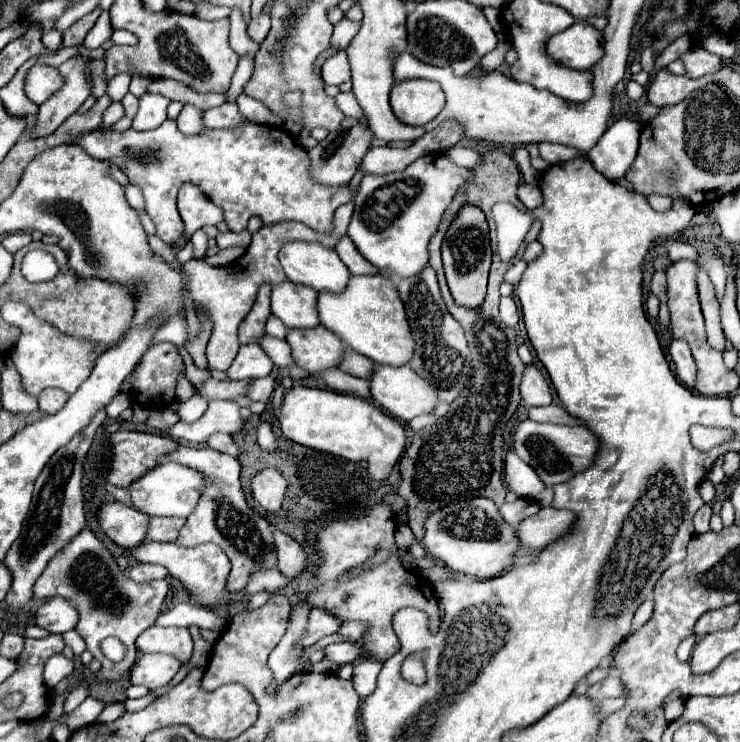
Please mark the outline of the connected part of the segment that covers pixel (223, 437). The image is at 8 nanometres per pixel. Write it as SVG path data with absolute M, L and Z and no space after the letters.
M213 434L207 440L207 446L211 446L213 450L231 454L231 456L237 456L239 454L239 450L237 450L237 446L235 446L235 442L233 442L233 438L229 434Z

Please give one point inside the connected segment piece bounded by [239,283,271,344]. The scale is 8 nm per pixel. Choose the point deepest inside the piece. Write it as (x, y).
(253, 325)

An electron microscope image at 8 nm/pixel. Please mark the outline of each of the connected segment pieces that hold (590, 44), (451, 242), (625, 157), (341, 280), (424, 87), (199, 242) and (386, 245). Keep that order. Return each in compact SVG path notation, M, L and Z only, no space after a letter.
M575 22L567 30L547 40L545 52L565 68L589 70L603 56L603 36L585 22Z
M463 206L453 226L447 230L443 246L443 270L447 276L447 284L455 302L463 308L477 310L485 302L487 292L487 274L491 266L491 246L489 246L489 226L483 212L475 206Z
M621 118L607 128L607 132L587 154L595 170L609 180L623 178L637 156L641 128L643 124L631 118Z
M287 242L279 250L279 262L291 282L329 292L347 286L347 266L339 260L335 250L319 242Z
M401 82L395 84L391 90L393 114L407 126L429 124L443 108L443 102L443 90L437 82Z
M197 230L193 236L191 236L191 242L195 246L195 254L205 254L207 248L209 248L209 236L203 232L203 230Z
M429 152L405 170L387 176L363 176L355 194L349 238L365 260L387 276L411 278L429 262L429 240L439 230L445 208L455 194L473 182L473 172L449 160L445 152Z

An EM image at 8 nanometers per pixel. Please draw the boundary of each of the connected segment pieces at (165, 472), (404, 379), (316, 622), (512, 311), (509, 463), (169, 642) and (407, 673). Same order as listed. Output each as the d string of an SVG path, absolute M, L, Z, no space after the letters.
M161 462L161 466L157 464L155 468L147 470L139 480L127 486L135 510L141 510L147 516L181 516L181 518L187 518L187 514L191 514L195 502L199 500L201 488L203 476L199 476L199 472L173 462Z
M375 364L371 370L369 380L369 390L371 390L371 400L381 406L383 410L387 410L391 416L409 422L411 418L419 416L419 414L427 414L433 410L433 406L439 402L435 398L435 390L431 390L429 382L419 378L407 364L405 366L383 366L383 364Z
M311 610L309 614L309 622L305 632L301 634L301 638L297 640L297 648L307 648L311 644L315 644L317 640L321 640L323 636L329 636L333 632L337 632L341 626L341 622L337 618L331 618L331 614L325 614L321 610Z
M501 298L499 312L501 312L501 320L505 326L513 328L519 322L519 310L517 310L517 304L513 298Z
M507 452L503 472L507 490L517 494L517 498L535 498L545 488L535 470L531 470L531 466L527 466L515 452Z
M151 626L135 640L135 646L141 654L163 652L175 656L179 662L187 662L193 654L193 640L185 627Z
M418 652L411 654L405 658L403 666L401 666L401 676L407 680L407 682L413 682L413 684L425 684L427 676L425 676L425 668L421 664L421 660L424 662L424 652Z

